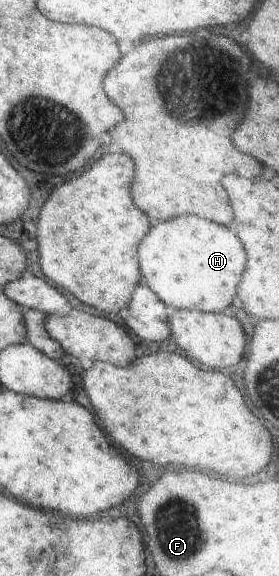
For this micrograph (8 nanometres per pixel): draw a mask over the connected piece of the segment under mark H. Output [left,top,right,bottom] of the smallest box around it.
[139,215,245,311]

